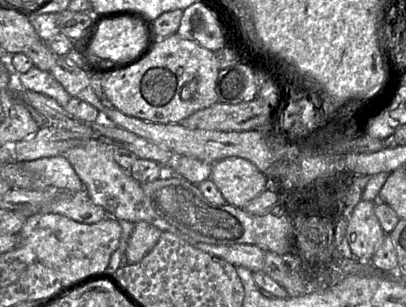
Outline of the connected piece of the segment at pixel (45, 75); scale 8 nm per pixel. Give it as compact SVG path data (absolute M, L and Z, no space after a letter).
M35 66L26 73L19 74L19 82L25 90L53 98L63 108L71 98L50 72L40 70Z

